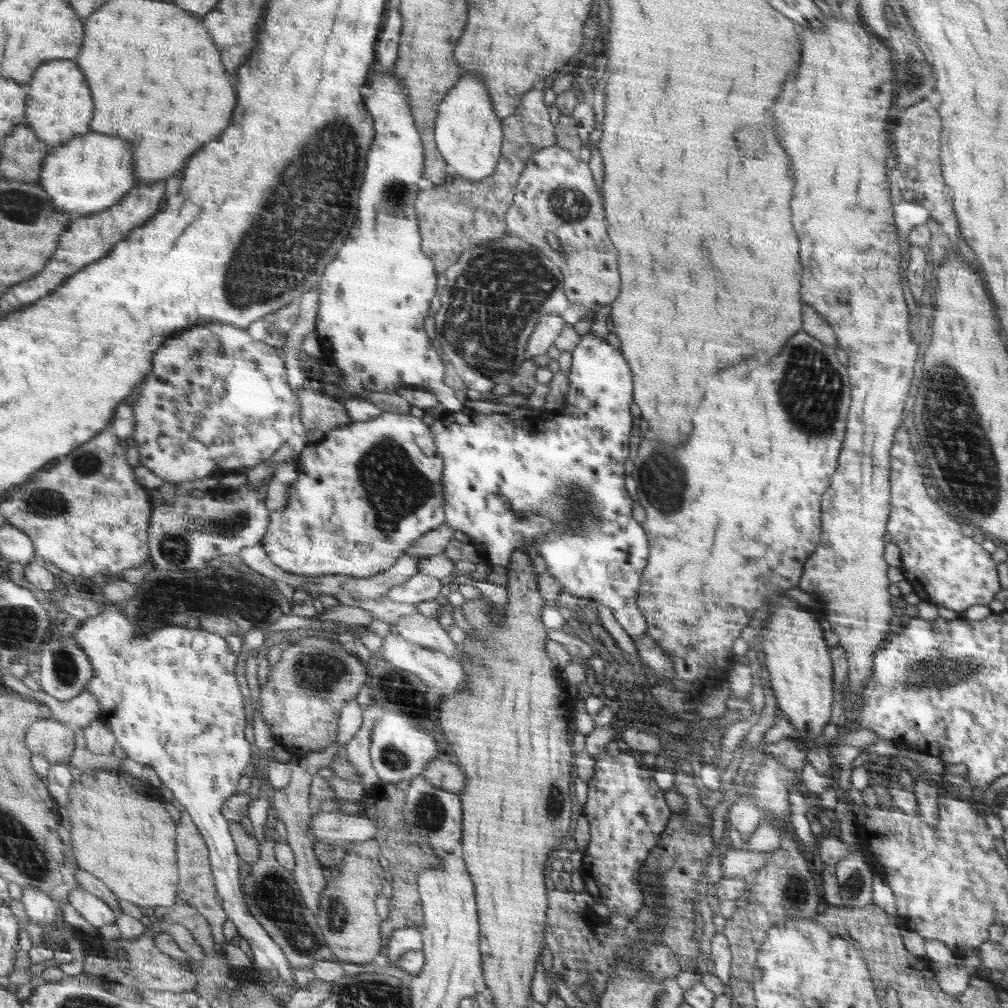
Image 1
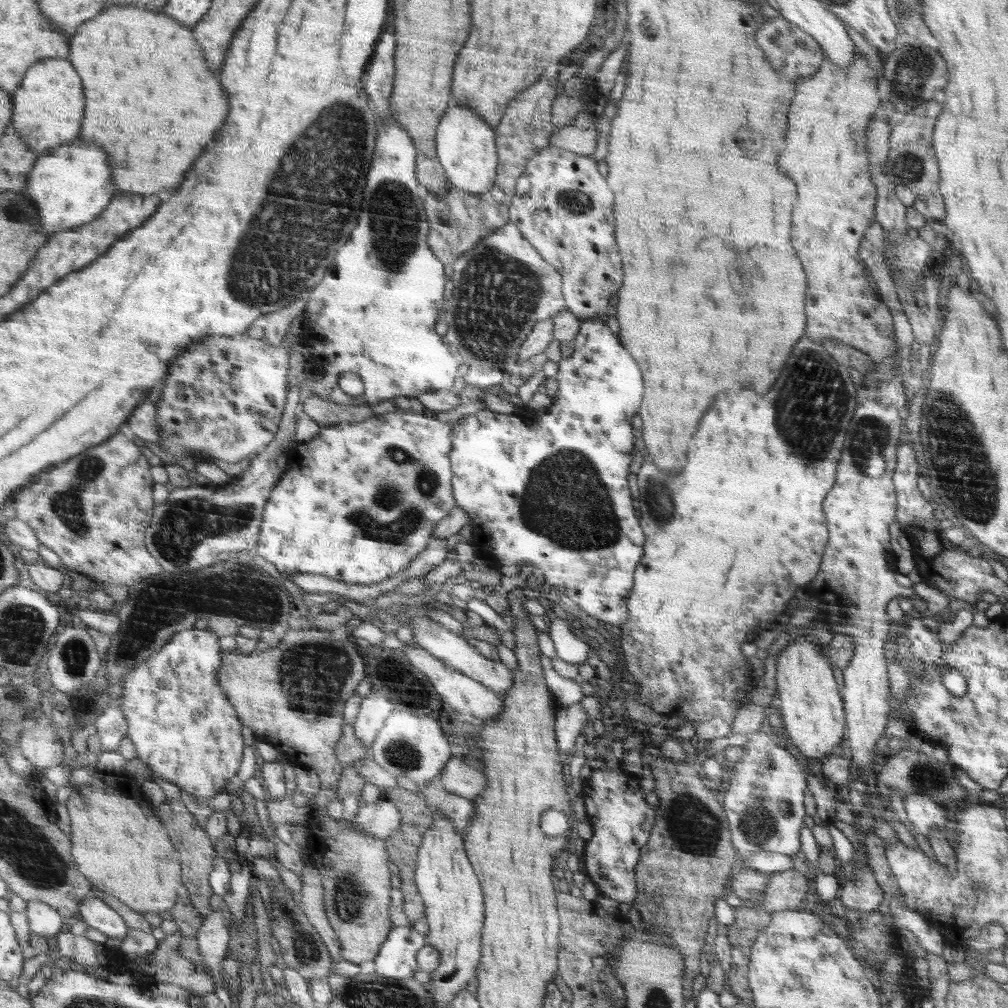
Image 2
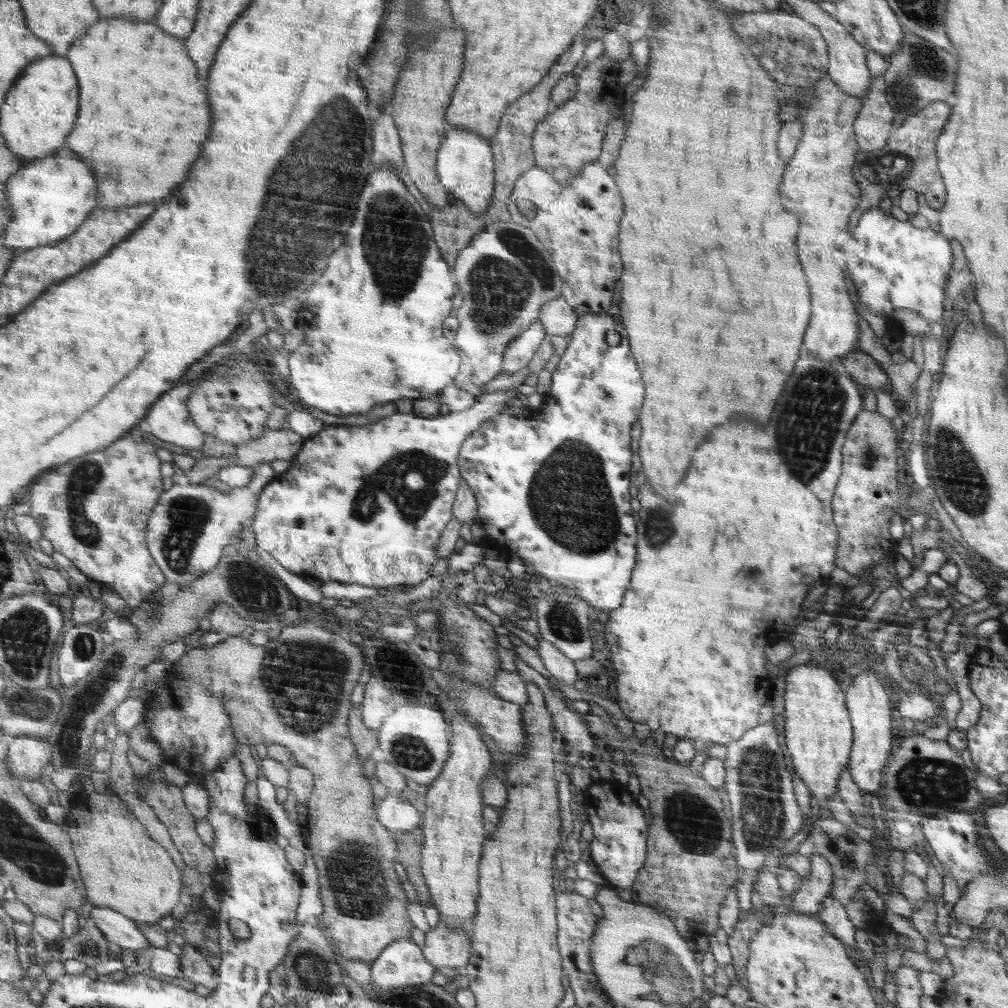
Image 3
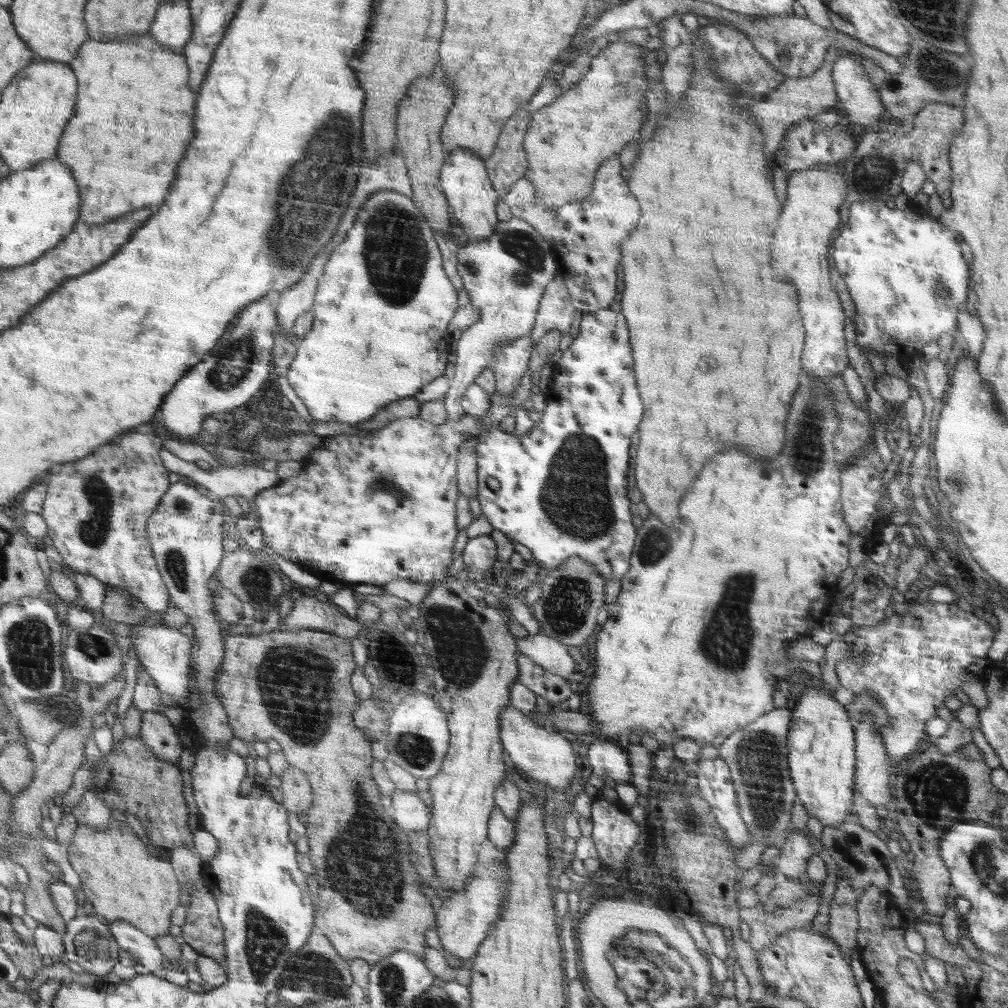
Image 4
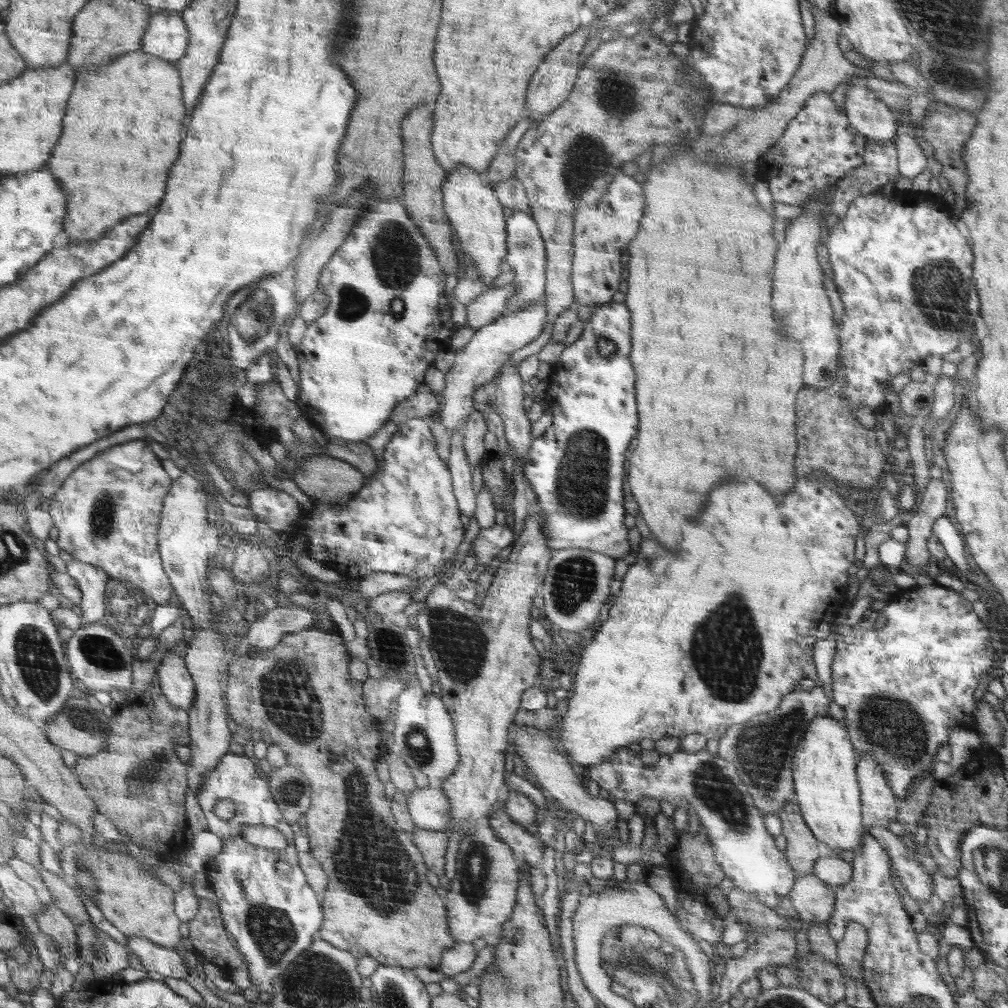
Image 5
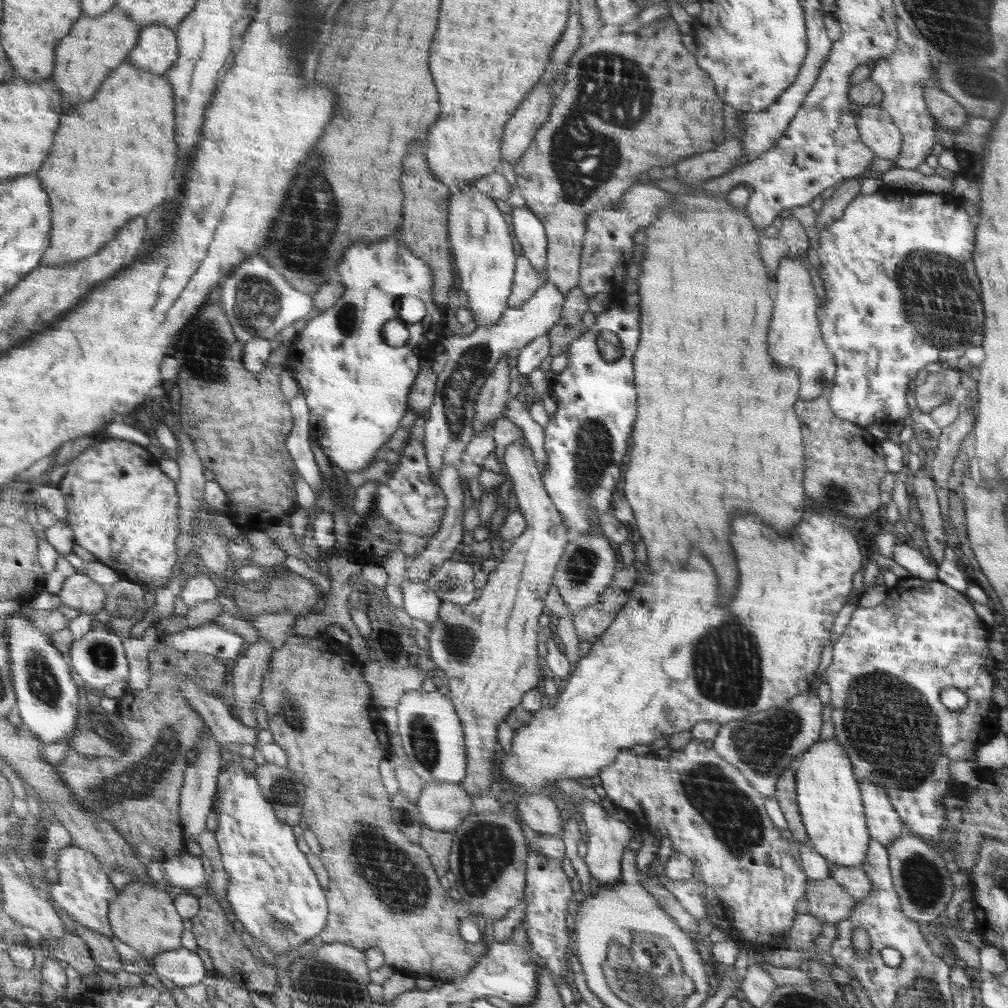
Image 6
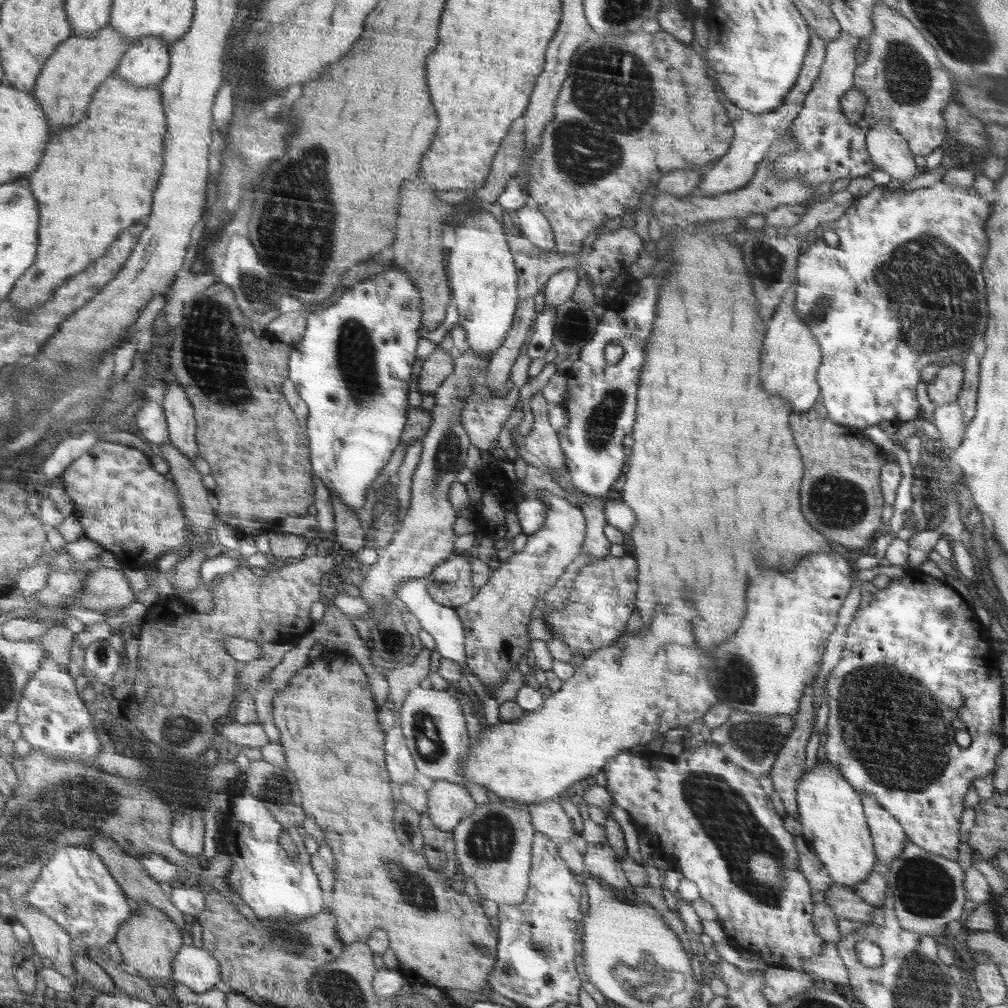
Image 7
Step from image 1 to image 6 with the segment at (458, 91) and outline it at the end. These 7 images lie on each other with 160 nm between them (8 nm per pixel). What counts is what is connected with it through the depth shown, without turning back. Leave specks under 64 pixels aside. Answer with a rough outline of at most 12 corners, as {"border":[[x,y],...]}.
{"border":[[471,183],[450,196],[460,287],[478,326],[508,310],[510,228]]}

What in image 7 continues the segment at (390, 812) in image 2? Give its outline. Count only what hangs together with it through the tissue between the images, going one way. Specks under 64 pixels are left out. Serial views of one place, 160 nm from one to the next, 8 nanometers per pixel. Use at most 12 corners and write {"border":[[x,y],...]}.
{"border":[[435,781],[427,791],[432,824],[451,831],[477,808],[464,785]]}

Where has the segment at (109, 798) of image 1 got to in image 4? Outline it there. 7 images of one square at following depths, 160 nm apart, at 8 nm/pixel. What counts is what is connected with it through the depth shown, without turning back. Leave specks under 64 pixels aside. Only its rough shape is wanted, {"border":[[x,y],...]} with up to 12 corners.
{"border":[[129,823],[80,825],[69,860],[110,924],[170,934],[171,860]]}

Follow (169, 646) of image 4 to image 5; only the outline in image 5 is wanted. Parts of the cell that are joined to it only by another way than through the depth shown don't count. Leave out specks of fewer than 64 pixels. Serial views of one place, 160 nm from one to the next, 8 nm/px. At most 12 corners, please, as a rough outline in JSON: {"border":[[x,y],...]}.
{"border":[[170,651],[157,674],[167,699],[190,711],[197,684],[181,653]]}

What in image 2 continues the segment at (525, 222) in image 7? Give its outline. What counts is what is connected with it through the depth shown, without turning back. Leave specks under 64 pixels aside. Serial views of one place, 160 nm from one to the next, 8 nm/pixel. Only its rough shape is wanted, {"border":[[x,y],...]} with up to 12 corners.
{"border":[[515,224],[452,264],[466,384],[510,379],[563,278]]}

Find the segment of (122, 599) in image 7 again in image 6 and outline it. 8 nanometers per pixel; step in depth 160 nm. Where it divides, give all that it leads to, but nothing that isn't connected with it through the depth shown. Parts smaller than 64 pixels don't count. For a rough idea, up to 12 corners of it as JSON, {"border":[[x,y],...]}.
{"border":[[80,572],[60,596],[83,613],[99,613],[108,600],[102,585]]}

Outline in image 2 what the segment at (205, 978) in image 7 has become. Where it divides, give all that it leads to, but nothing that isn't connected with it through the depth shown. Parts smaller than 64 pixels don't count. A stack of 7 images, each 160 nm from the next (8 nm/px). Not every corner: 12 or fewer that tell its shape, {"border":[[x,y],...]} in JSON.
{"border":[[105,900],[82,904],[83,921],[108,937],[123,939],[132,930]]}

